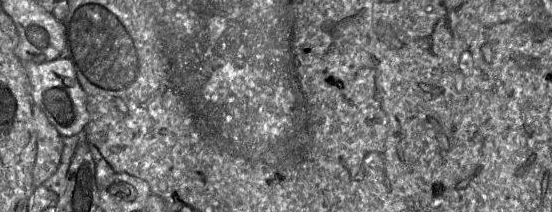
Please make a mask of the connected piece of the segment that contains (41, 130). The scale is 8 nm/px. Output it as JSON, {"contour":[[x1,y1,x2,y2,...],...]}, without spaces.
{"contour":[[33,103,32,122,36,132,36,157,32,169,33,186,42,185,57,169,63,148,62,136]]}

